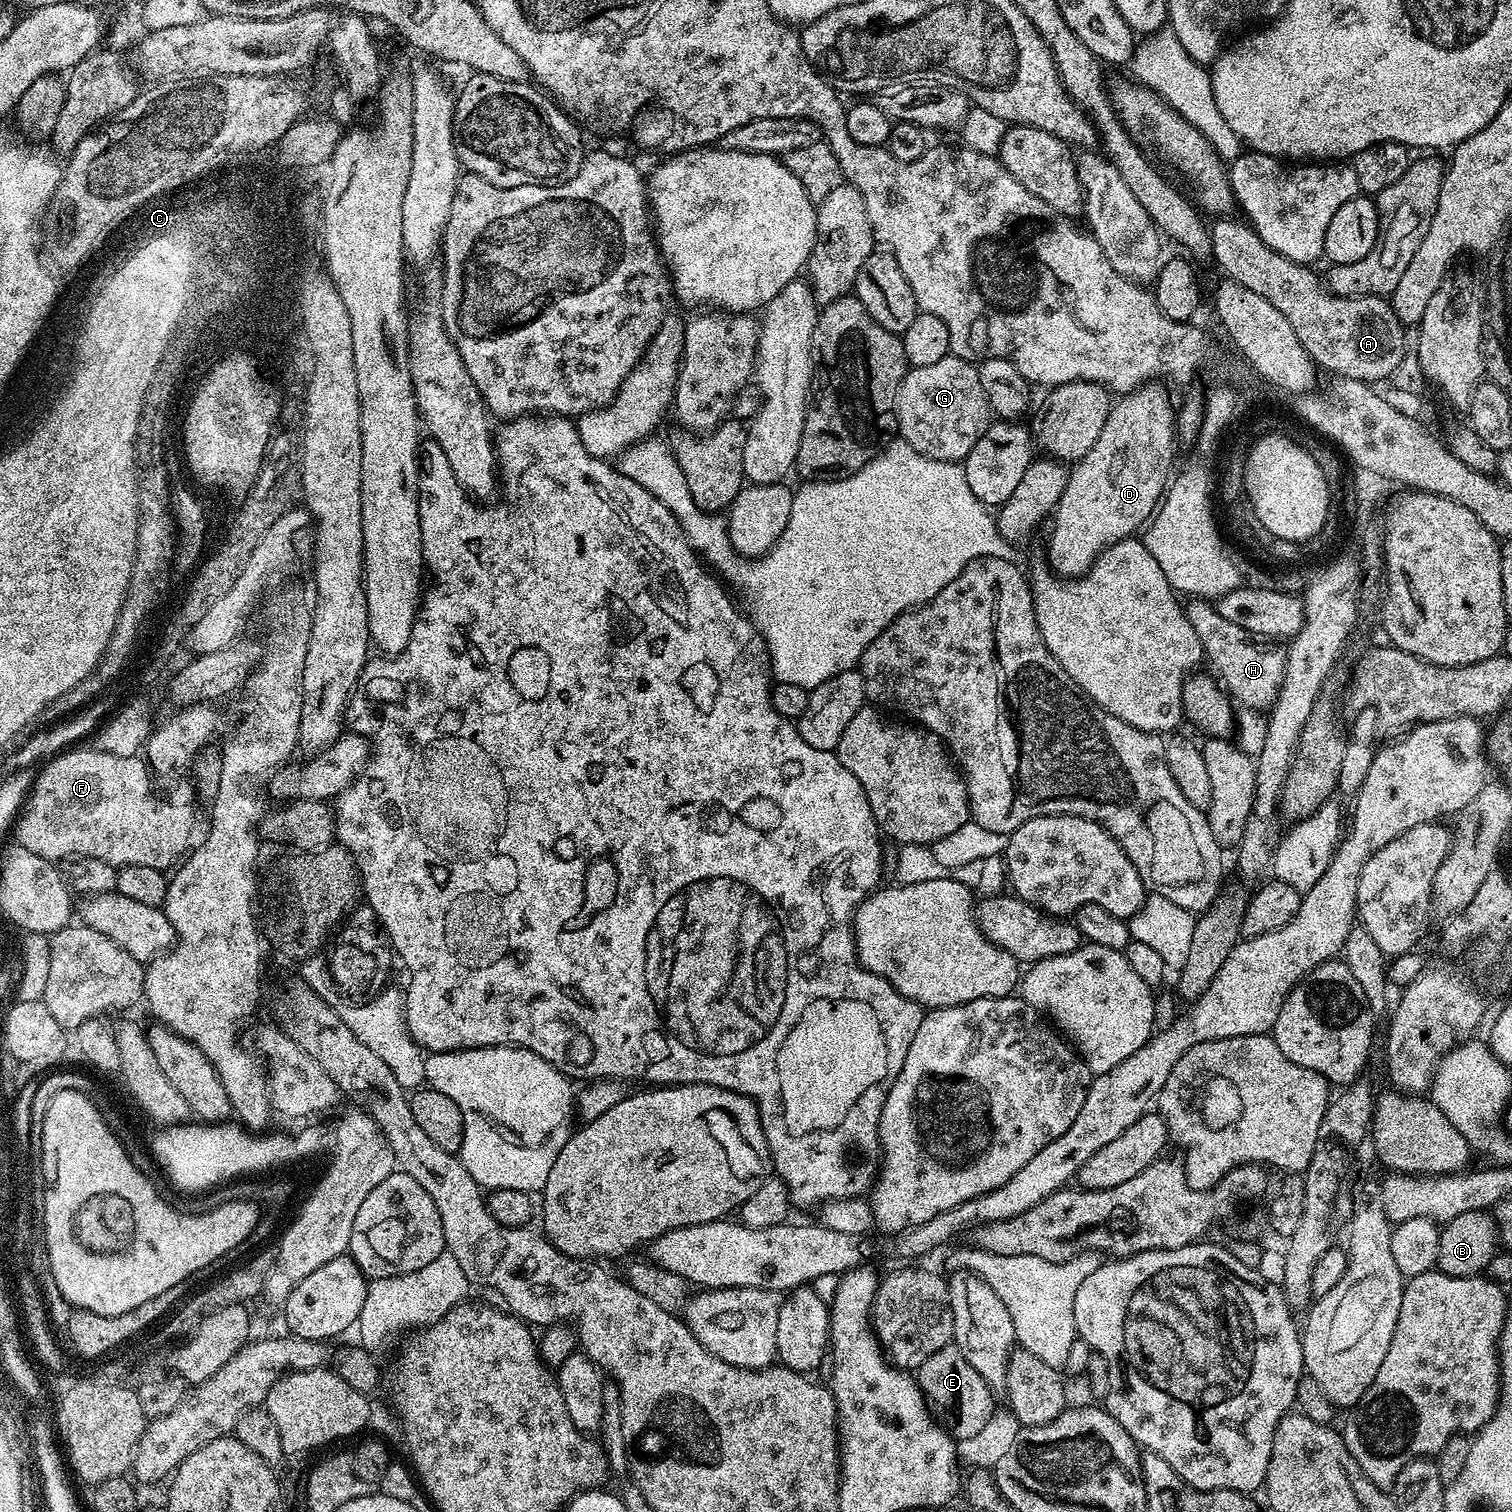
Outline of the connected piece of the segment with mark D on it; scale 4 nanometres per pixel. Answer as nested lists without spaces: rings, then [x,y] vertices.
[[[1145,382],[1134,391],[1121,395],[1119,399],[1113,403],[1110,411],[1108,411],[1106,426],[1102,426],[1102,434],[1098,434],[1098,442],[1094,442],[1094,446],[1090,450],[1086,450],[1086,454],[1081,460],[1077,460],[1071,465],[1068,473],[1068,481],[1066,482],[1066,490],[1062,490],[1062,498],[1057,502],[1056,511],[1050,520],[1050,525],[1052,524],[1052,533],[1048,536],[1048,557],[1046,557],[1046,563],[1056,575],[1065,578],[1085,576],[1090,570],[1090,566],[1110,546],[1114,546],[1120,540],[1129,539],[1133,534],[1139,533],[1141,529],[1147,525],[1148,521],[1152,519],[1170,483],[1170,477],[1173,475],[1174,467],[1172,468],[1172,455],[1175,454],[1176,448],[1178,449],[1174,400],[1172,404],[1172,400],[1168,397],[1168,392],[1163,386],[1165,387],[1165,385],[1160,382]]]

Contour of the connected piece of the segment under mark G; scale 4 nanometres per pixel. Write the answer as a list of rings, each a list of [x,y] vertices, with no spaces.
[[[949,354],[931,366],[909,367],[900,383],[900,392],[896,395],[896,426],[899,435],[910,446],[914,446],[918,454],[928,456],[932,460],[962,462],[968,457],[970,450],[974,450],[974,442],[978,442],[989,423],[988,399],[982,390],[982,382],[978,382],[978,367],[975,363]]]

